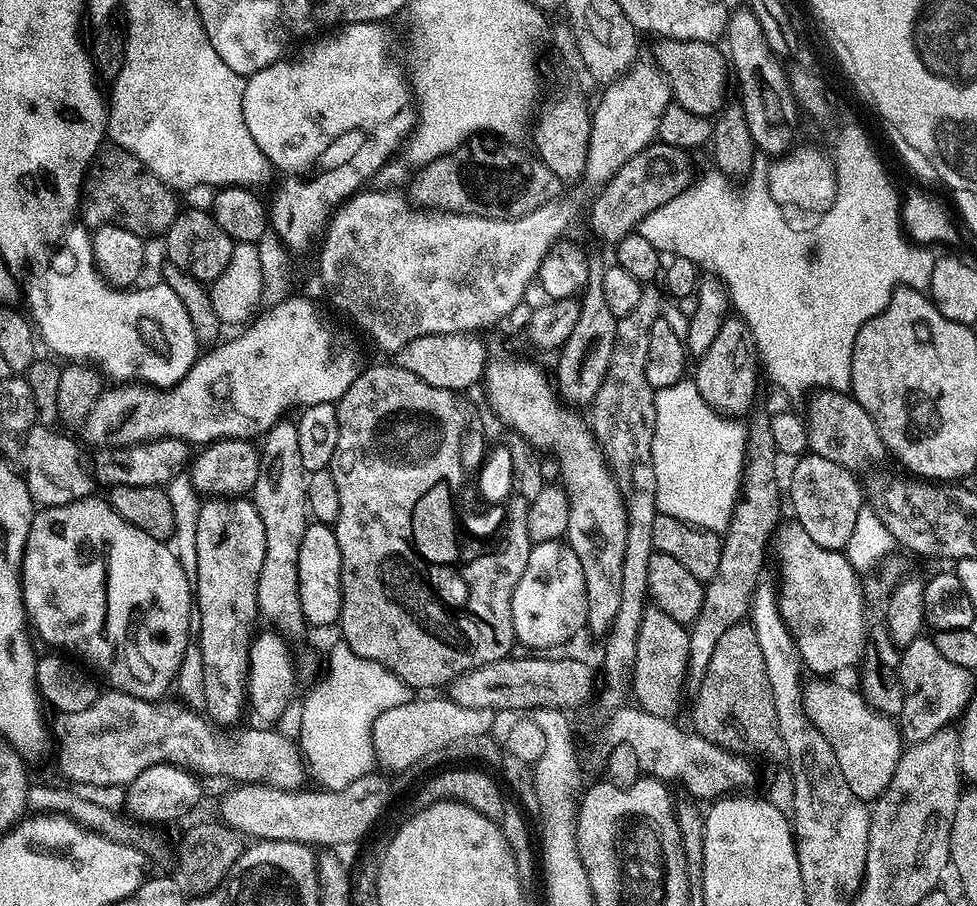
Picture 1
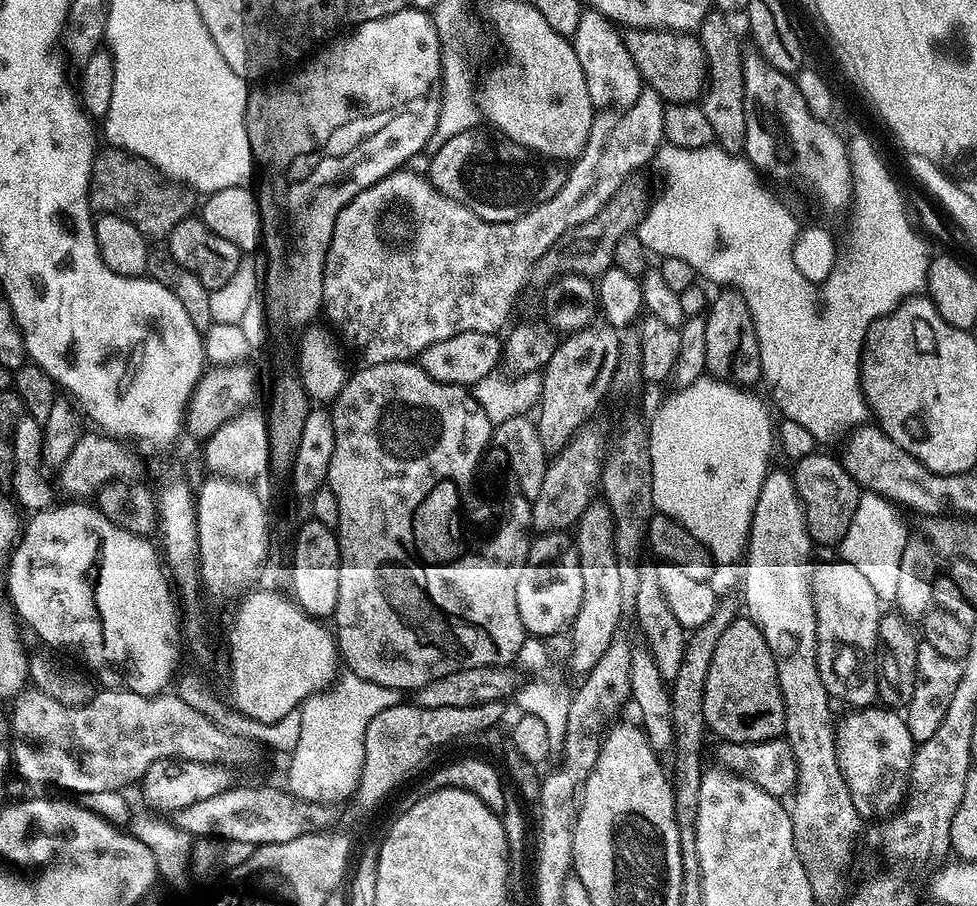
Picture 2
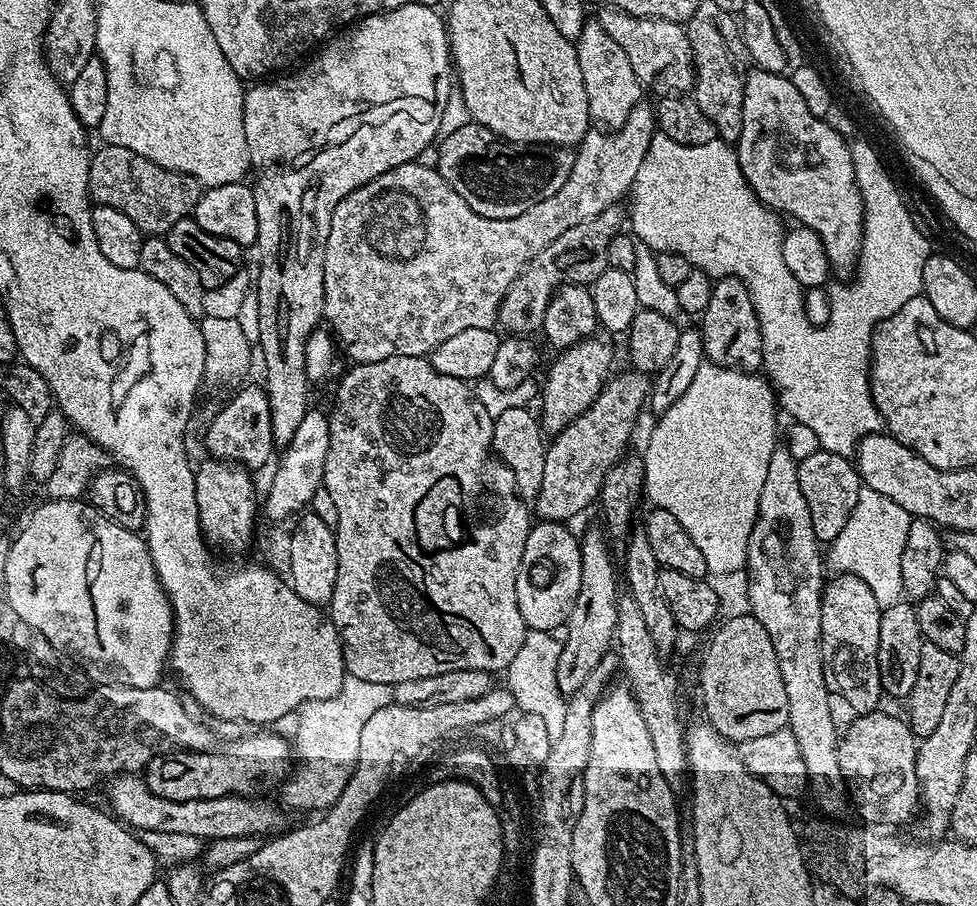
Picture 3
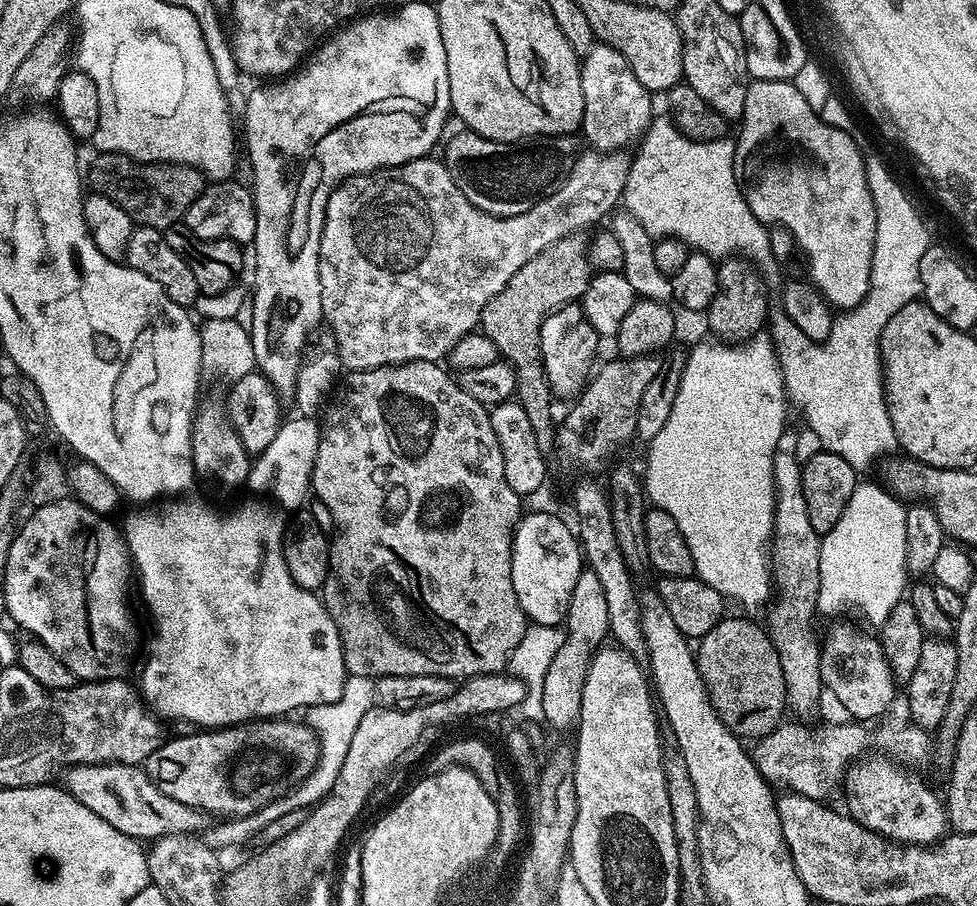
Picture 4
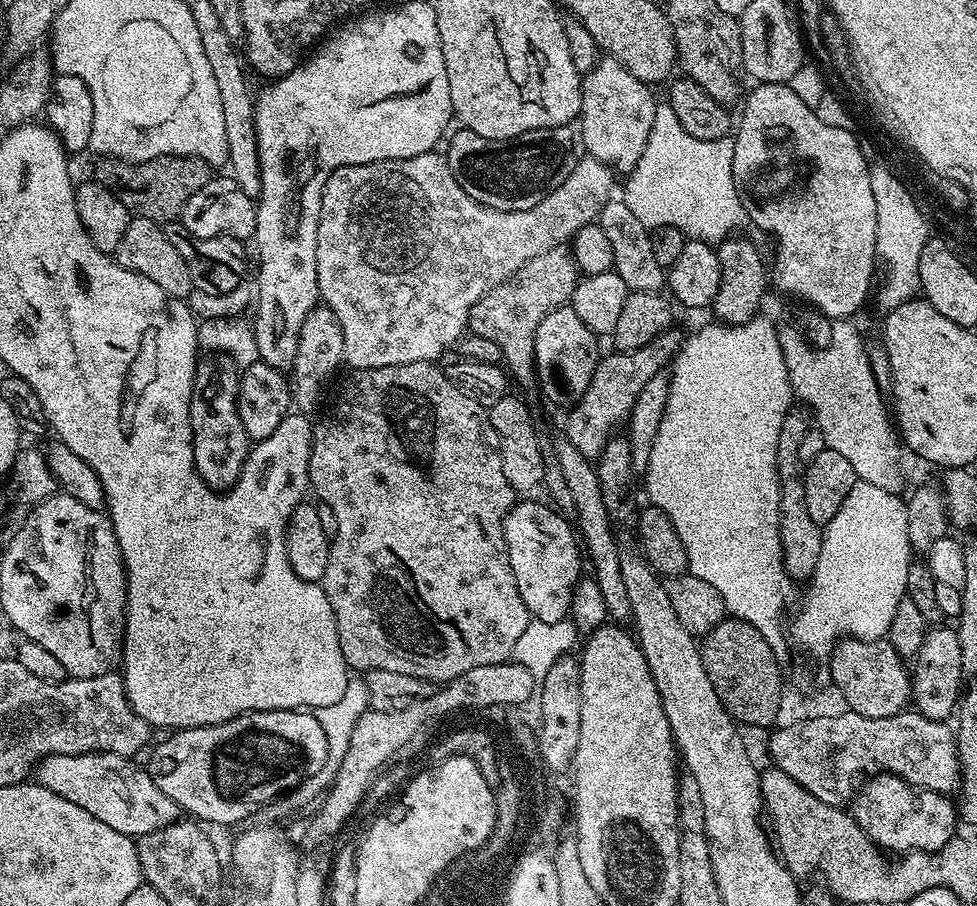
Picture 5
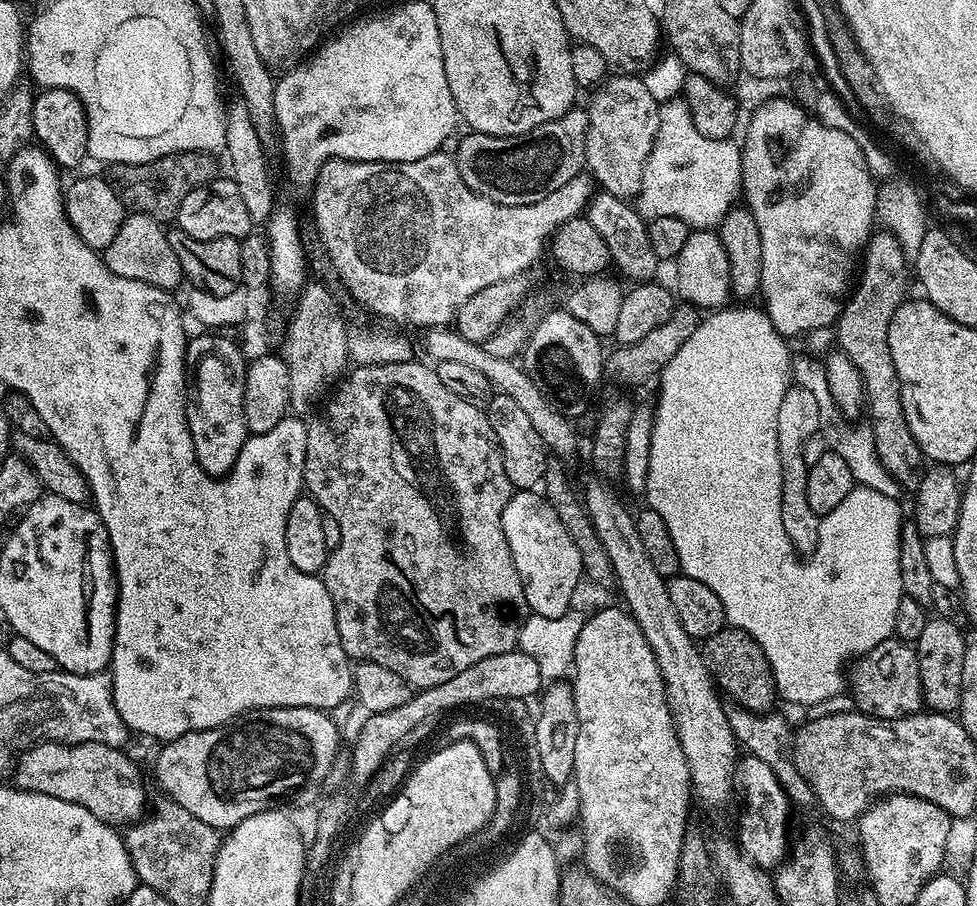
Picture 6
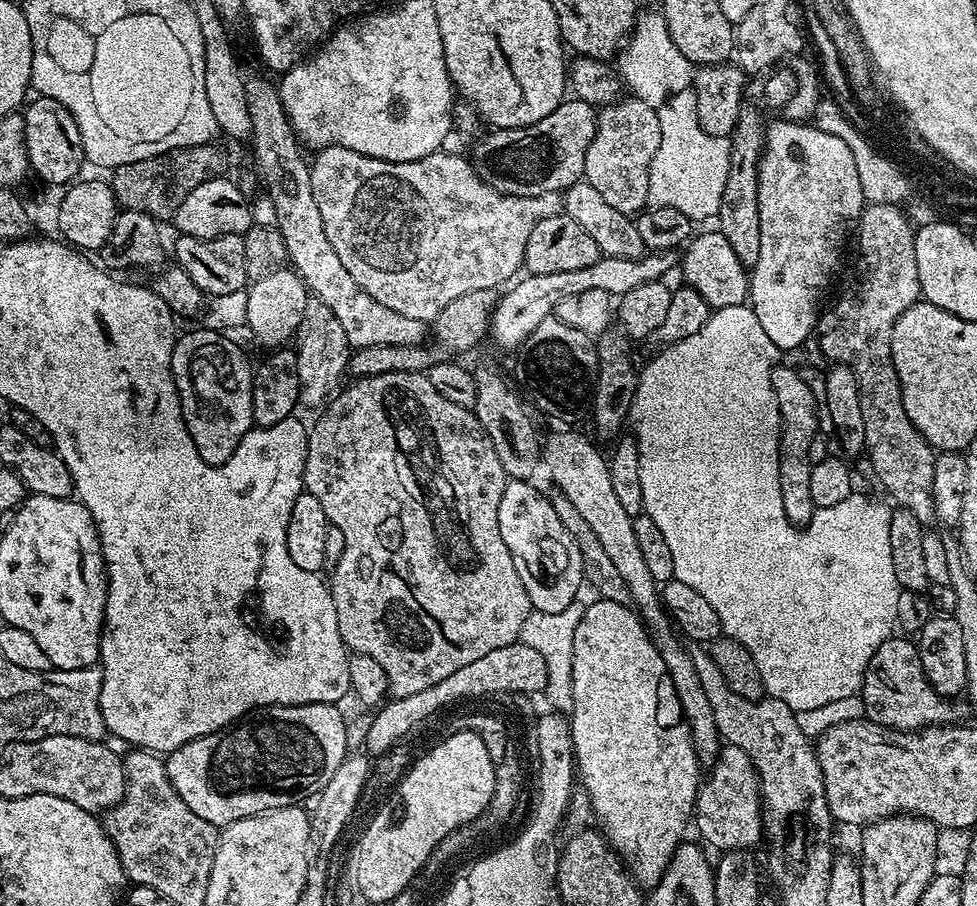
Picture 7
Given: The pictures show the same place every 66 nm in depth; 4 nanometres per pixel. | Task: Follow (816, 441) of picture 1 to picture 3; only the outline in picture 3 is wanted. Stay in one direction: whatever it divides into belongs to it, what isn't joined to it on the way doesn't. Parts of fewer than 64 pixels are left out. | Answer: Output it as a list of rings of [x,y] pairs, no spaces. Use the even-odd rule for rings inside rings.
[[[881,430],[862,438],[854,463],[860,473],[860,483],[863,487],[882,494],[882,498],[890,498],[890,502],[902,506],[902,510],[906,510],[909,517],[932,521],[936,514],[958,516],[958,508],[948,510],[942,506],[942,502],[960,502],[960,496],[944,496],[940,484],[942,476],[953,476],[955,471],[930,466],[926,458],[889,436],[887,431]]]

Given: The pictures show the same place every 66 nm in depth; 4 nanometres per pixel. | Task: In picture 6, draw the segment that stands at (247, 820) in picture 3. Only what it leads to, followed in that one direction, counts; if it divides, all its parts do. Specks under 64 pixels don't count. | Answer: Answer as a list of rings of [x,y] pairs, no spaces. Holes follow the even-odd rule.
[[[86,742],[85,744],[35,744],[33,748],[27,748],[25,752],[20,753],[14,764],[14,776],[16,772],[15,787],[26,790],[27,792],[37,792],[38,794],[50,794],[54,798],[62,798],[62,802],[74,802],[78,806],[82,806],[86,810],[90,810],[90,814],[94,814],[94,818],[98,818],[102,822],[113,826],[128,826],[133,822],[141,819],[145,815],[144,803],[147,802],[148,796],[144,793],[144,780],[140,777],[140,768],[127,756],[127,751],[119,748],[111,748],[105,744],[98,742]]]

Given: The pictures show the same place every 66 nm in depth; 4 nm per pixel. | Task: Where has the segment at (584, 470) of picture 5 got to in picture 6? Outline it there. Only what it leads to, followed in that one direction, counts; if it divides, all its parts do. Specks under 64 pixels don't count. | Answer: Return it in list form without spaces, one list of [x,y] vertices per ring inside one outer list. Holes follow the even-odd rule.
[[[448,326],[429,328],[423,333],[424,348],[428,351],[427,359],[432,362],[458,362],[461,366],[471,366],[473,370],[478,370],[478,374],[486,374],[486,378],[492,383],[493,389],[499,395],[514,398],[526,414],[530,414],[530,422],[534,430],[538,430],[538,438],[547,444],[551,455],[556,458],[569,458],[576,452],[580,440],[576,437],[576,432],[572,429],[573,421],[567,416],[563,416],[554,405],[545,398],[542,390],[534,386],[534,382],[529,378],[528,373],[516,360],[510,358],[497,358],[494,354],[486,354],[483,344],[475,344],[462,334]]]

